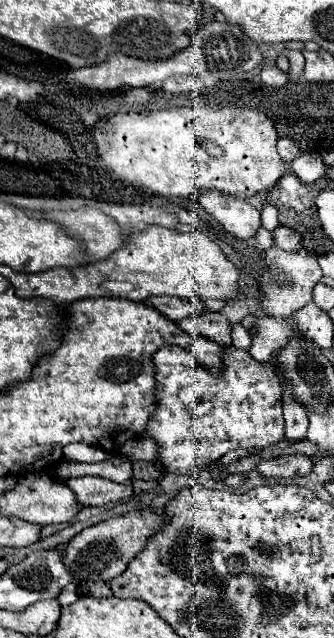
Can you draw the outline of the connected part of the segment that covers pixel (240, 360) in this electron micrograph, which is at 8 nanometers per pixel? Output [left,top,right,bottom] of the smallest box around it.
[148,346,284,474]

